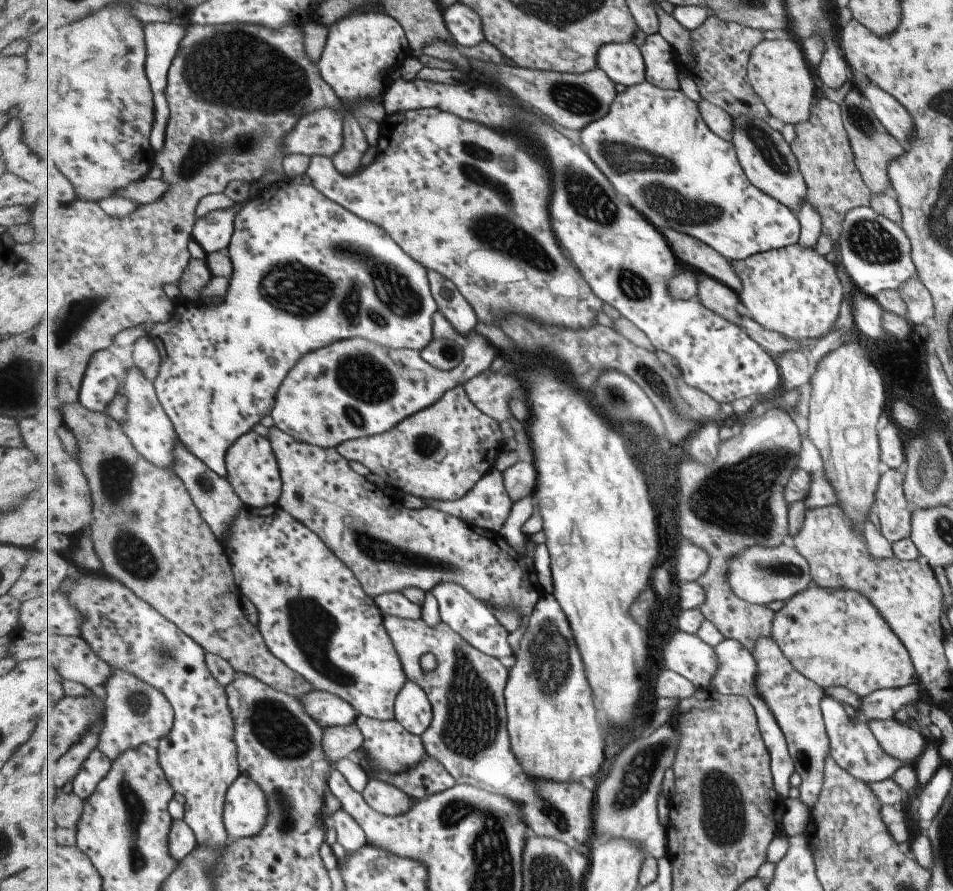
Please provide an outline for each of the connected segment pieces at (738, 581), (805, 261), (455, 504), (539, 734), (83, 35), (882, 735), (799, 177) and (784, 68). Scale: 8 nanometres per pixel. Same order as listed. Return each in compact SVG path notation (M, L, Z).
M790 541L775 548L751 546L729 562L729 584L733 592L747 602L759 605L771 604L775 600L788 601L796 594L801 594L811 582L805 557Z
M799 244L773 249L744 260L732 260L731 266L743 280L745 288L740 294L745 312L760 325L771 331L777 331L795 340L817 339L825 336L829 326L837 320L839 304L843 298L843 286L835 276L835 268L827 264L825 256L819 255L812 248L802 248Z
M497 469L485 474L477 486L459 500L422 500L427 506L445 511L445 514L495 532L500 532L505 526L513 508L513 500L505 488L505 474Z
M545 594L536 604L536 609L528 618L526 630L519 641L519 649L515 655L516 665L515 668L511 669L511 676L509 677L506 689L506 707L508 710L508 729L512 738L513 754L516 754L517 758L520 759L521 768L523 768L525 774L527 774L529 778L533 778L533 780L545 778L545 780L549 780L549 782L579 783L585 776L589 776L592 779L597 778L599 766L601 766L601 762L605 760L605 758L601 756L601 752L605 750L603 730L601 730L597 706L595 706L595 702L593 702L593 690L591 690L591 684L589 684L589 678L587 678L587 672L585 672L585 664L583 664L581 652L579 652L579 648L577 648L577 642L575 642L575 636L573 636L573 630L571 630L571 624L569 624L569 618L567 618L567 614L563 612L561 603L557 600L555 594Z
M115 4L105 6L103 10L95 14L89 14L87 18L81 18L77 22L68 24L58 29L36 30L28 38L26 58L26 78L18 93L17 102L14 104L11 115L19 118L21 122L21 136L25 146L44 164L54 162L65 176L76 186L77 194L83 201L98 202L105 198L117 197L121 190L127 190L134 182L143 180L156 164L156 151L153 150L151 138L153 124L156 122L155 95L146 73L146 61L148 56L148 44L145 36L146 23L141 22L133 14L133 8L129 4Z
M895 718L871 720L867 726L885 754L912 767L925 750L927 741L930 741L922 733Z
M733 117L733 144L737 150L741 166L745 174L751 179L753 186L764 190L765 194L772 195L788 206L794 213L799 212L805 204L808 186L804 174L801 174L800 160L793 152L788 139L783 138L781 132L773 130L765 120L751 117Z
M792 36L764 40L752 52L749 61L749 82L753 84L769 112L784 124L797 125L805 122L811 112L813 100L813 82L805 66L805 52L802 43Z

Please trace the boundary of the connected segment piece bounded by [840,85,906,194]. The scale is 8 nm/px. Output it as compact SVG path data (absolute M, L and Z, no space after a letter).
M855 85L843 96L840 104L840 114L847 132L853 164L855 164L863 184L868 187L870 194L885 194L884 190L891 188L889 176L887 176L887 166L889 166L889 162L893 162L893 158L899 158L899 156L905 154L905 146L901 145L881 126L869 106L869 101Z

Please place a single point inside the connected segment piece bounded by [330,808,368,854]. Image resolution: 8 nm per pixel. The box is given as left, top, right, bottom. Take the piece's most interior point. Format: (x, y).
(350, 834)

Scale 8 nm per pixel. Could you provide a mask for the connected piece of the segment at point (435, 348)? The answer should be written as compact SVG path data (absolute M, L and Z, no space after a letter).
M460 335L457 340L439 338L434 340L427 349L421 351L421 356L439 370L450 371L456 369L463 362L467 347L467 337Z

